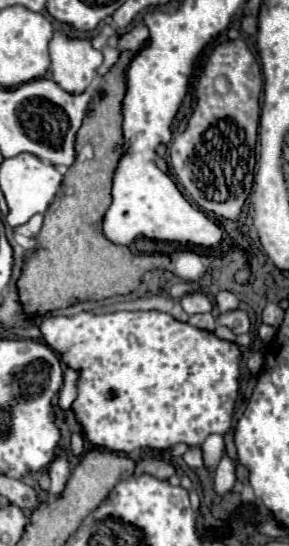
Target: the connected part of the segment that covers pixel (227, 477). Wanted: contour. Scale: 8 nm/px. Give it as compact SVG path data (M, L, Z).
M225 458L219 462L215 470L215 490L223 494L233 488L233 482L235 482L235 462L231 458Z

